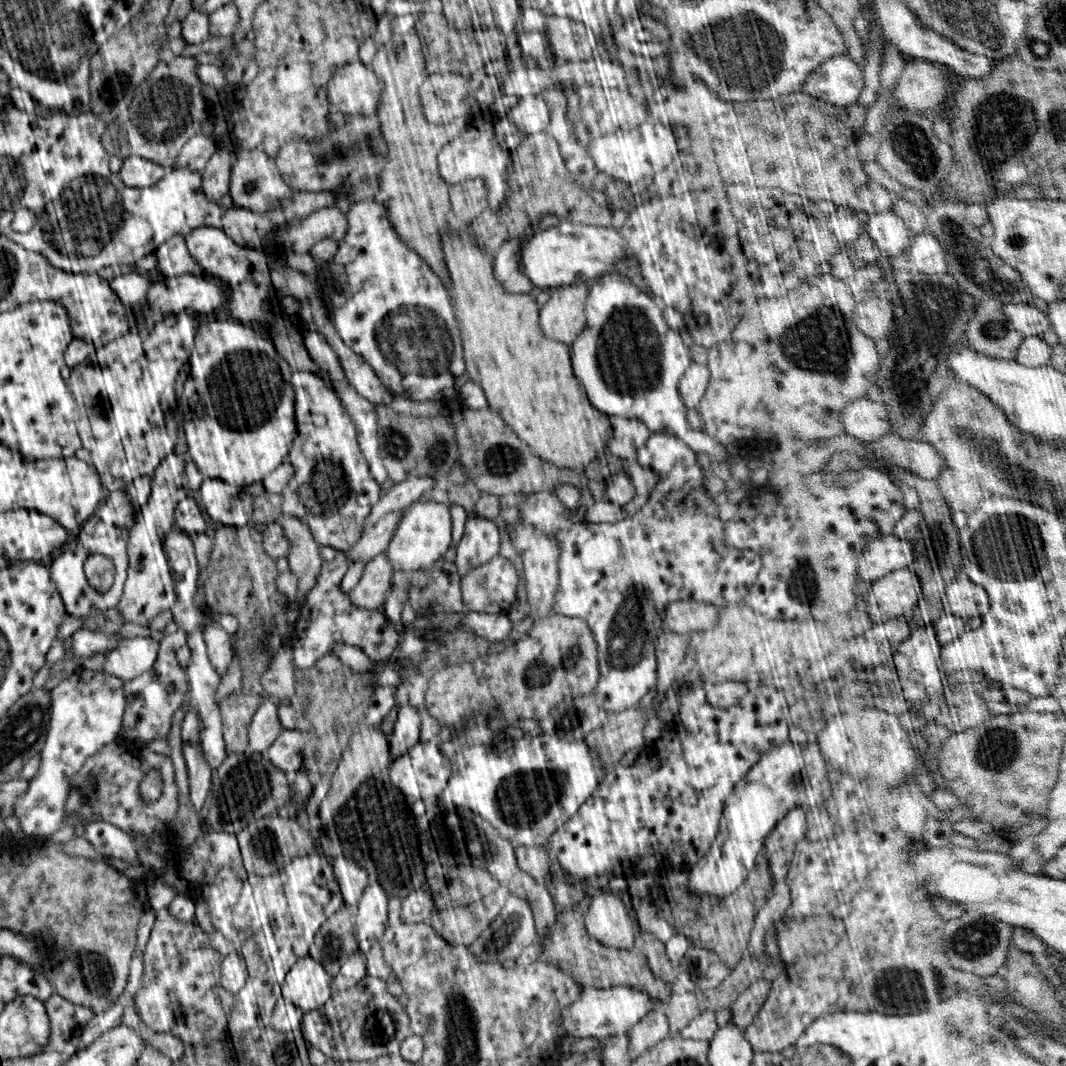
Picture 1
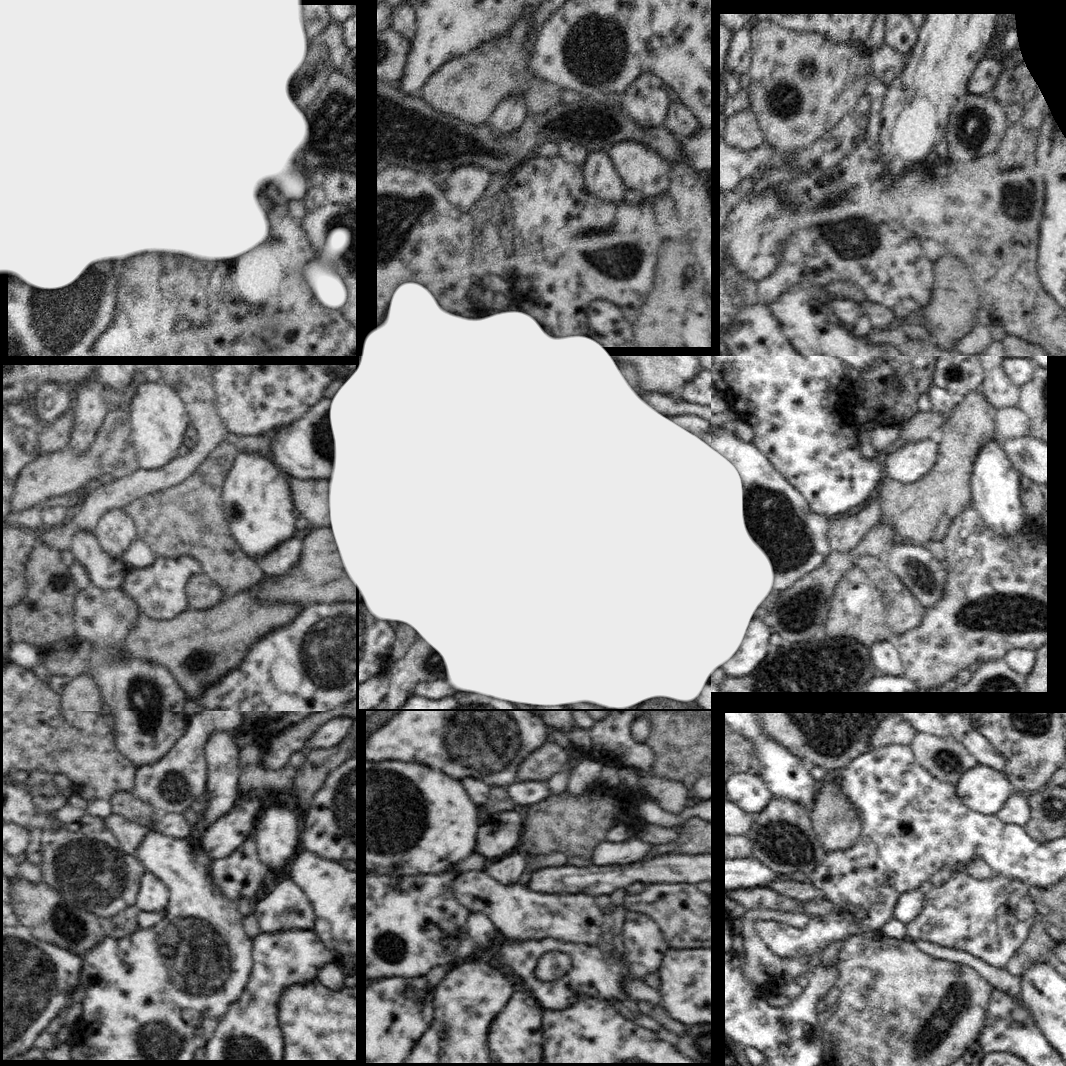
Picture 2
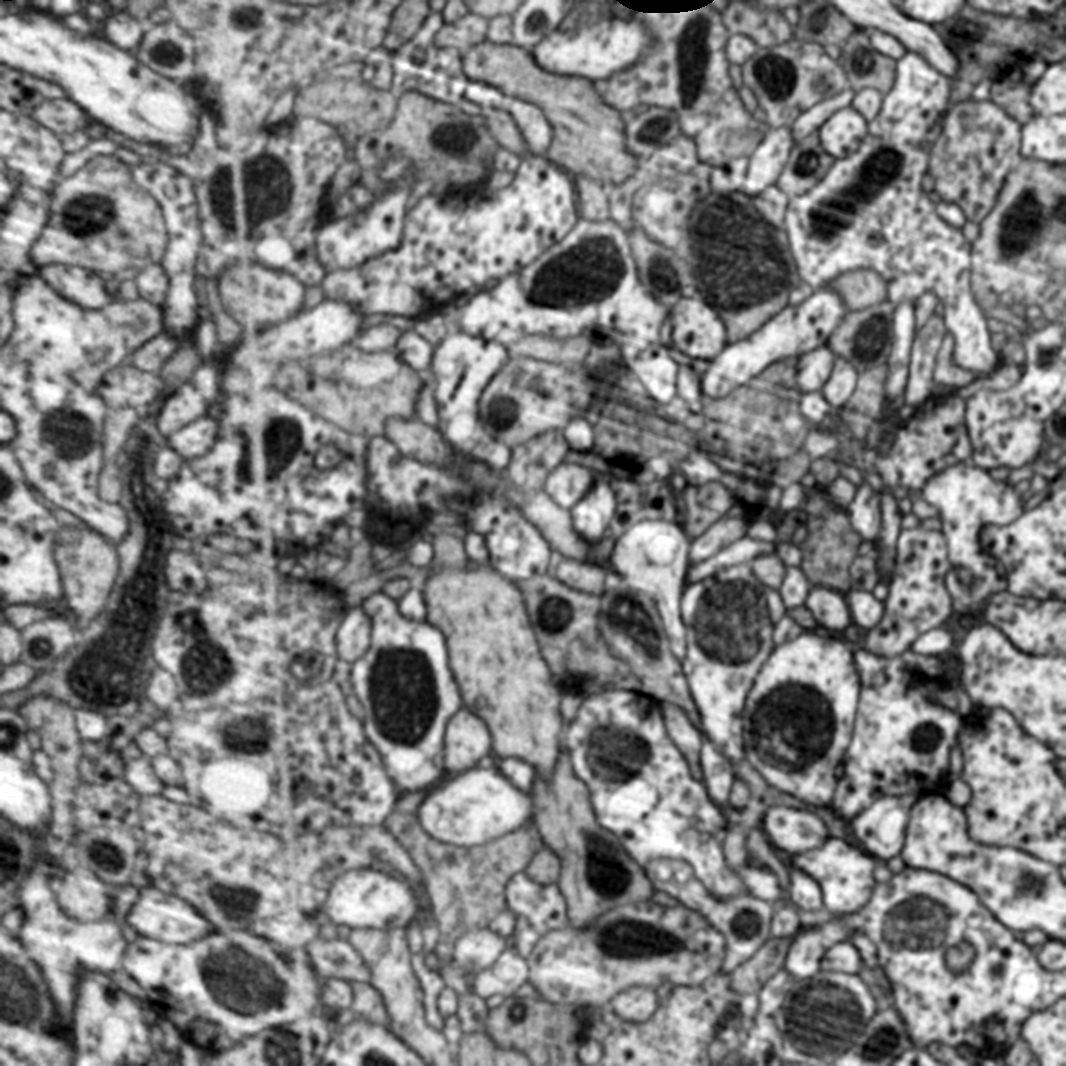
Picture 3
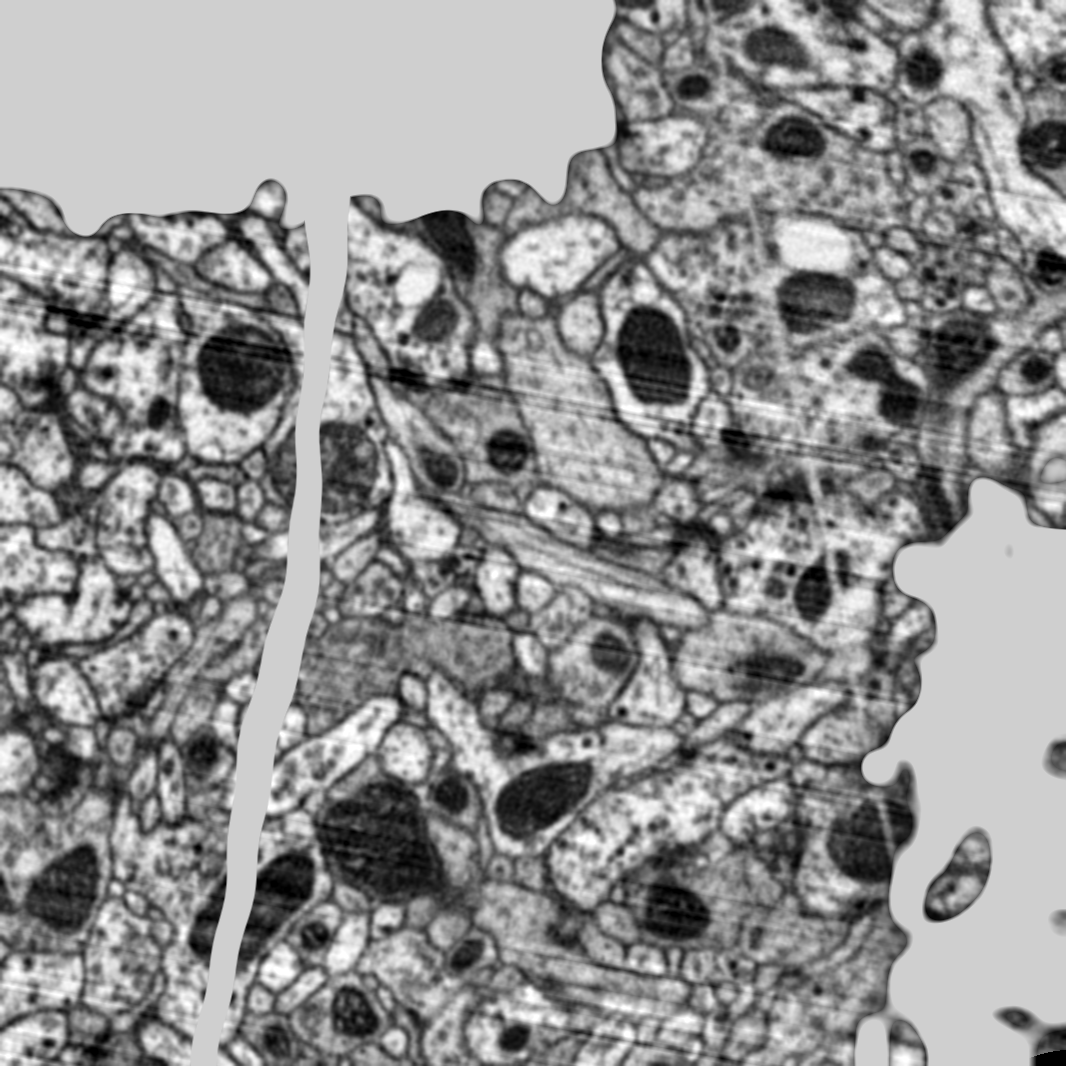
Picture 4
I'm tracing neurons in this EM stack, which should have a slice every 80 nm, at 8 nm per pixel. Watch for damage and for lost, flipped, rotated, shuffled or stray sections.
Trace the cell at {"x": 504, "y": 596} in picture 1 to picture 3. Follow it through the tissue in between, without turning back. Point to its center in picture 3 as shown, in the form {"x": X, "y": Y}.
{"x": 567, "y": 483}

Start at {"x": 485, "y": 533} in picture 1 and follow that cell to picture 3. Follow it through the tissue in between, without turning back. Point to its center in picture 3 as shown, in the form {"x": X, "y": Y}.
{"x": 591, "y": 516}

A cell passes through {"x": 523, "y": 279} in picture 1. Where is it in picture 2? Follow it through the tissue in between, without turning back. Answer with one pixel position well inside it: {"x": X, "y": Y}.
{"x": 286, "y": 555}

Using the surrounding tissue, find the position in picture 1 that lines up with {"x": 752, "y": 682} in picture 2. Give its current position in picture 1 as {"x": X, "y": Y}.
{"x": 378, "y": 781}

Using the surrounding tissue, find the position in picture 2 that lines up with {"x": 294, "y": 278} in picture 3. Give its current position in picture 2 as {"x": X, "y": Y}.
{"x": 766, "y": 278}

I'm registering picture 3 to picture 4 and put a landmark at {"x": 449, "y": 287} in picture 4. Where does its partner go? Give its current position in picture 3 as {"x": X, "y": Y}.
{"x": 600, "y": 791}

